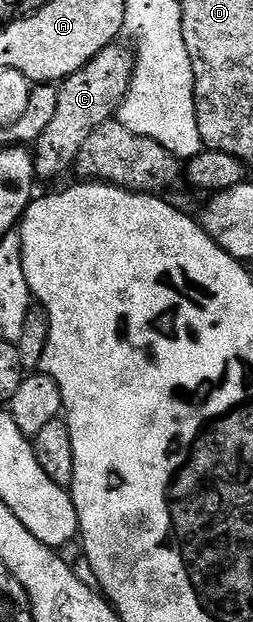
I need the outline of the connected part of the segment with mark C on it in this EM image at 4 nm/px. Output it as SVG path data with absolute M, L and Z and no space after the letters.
M115 42L105 46L84 68L62 80L58 88L56 113L32 150L35 175L41 181L66 174L69 170L71 173L88 136L100 124L111 121L117 115L131 84L134 63L135 53Z

